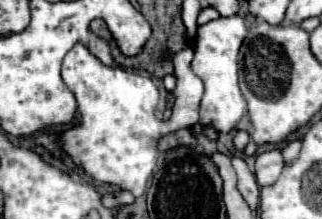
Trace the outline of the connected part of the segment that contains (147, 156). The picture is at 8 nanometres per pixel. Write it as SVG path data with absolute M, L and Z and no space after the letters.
M77 43L63 59L63 81L79 105L81 123L65 133L61 141L73 161L99 183L117 185L141 197L157 163L157 139L175 131L173 123L157 121L157 87L149 77L123 67L101 63L89 47Z

